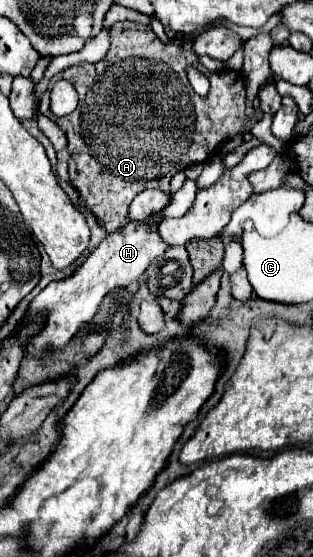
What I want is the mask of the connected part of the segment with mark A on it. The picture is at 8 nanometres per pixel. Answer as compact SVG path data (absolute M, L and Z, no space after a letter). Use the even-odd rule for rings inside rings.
M120 21L112 25L110 33L112 47L100 63L78 63L56 73L50 79L48 89L40 99L40 113L66 131L70 151L70 181L80 193L80 203L90 209L98 221L102 221L108 233L114 233L128 223L128 205L140 191L150 187L168 193L170 179L178 173L178 167L186 169L188 165L204 163L212 155L212 151L216 151L216 147L224 143L224 139L250 131L254 121L258 119L246 115L246 87L242 73L230 69L212 73L200 65L194 51L160 41L154 31L142 23ZM188 65L200 69L210 79L210 95L206 99L198 97L192 91L186 77ZM60 79L70 81L78 91L78 107L74 109L74 113L64 117L56 117L50 111L50 91Z

